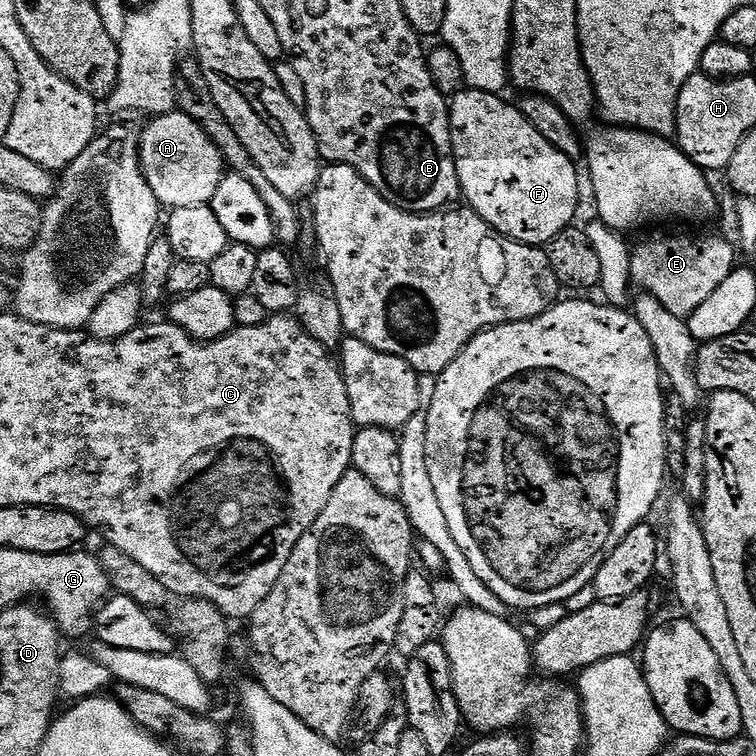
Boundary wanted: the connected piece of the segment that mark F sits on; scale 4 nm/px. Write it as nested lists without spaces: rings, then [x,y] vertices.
[[[468,90],[461,91],[456,97],[451,97],[450,115],[452,118],[452,152],[456,155],[460,191],[467,207],[474,209],[495,232],[500,233],[501,237],[517,240],[519,244],[531,246],[547,246],[553,243],[560,233],[575,221],[572,219],[576,216],[576,203],[580,200],[580,180],[576,177],[577,165],[570,158],[566,158],[566,154],[556,152],[554,146],[550,146],[546,142],[546,138],[542,138],[538,134],[538,130],[534,130],[530,126],[530,122],[526,122],[522,118],[520,111],[508,112],[507,106],[500,104],[501,97],[499,95],[473,94]]]

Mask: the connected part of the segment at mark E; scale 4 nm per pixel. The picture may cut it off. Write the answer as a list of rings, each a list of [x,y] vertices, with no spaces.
[[[652,236],[633,247],[631,254],[633,285],[662,302],[670,314],[685,318],[695,317],[698,306],[730,278],[738,264],[736,252],[724,236]]]

